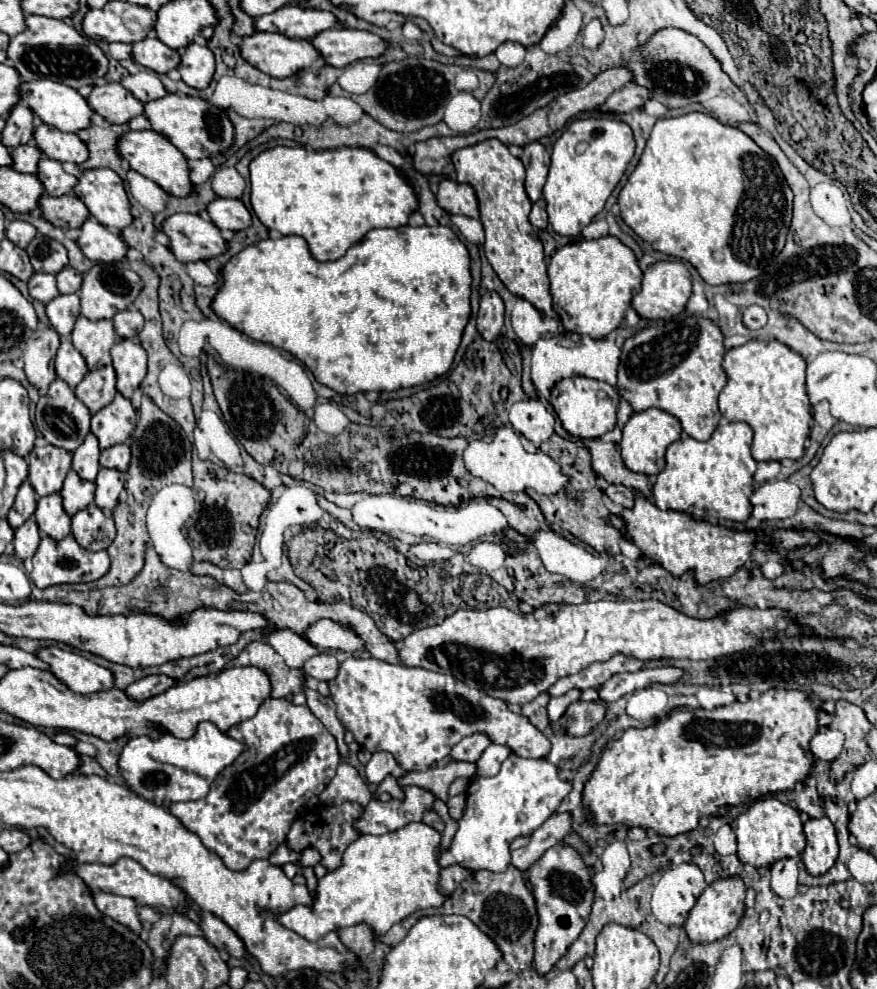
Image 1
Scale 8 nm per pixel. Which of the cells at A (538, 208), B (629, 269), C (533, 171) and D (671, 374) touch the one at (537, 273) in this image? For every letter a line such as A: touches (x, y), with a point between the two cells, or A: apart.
A: touches (529, 220)
B: touches (549, 290)
C: touches (524, 181)
D: apart

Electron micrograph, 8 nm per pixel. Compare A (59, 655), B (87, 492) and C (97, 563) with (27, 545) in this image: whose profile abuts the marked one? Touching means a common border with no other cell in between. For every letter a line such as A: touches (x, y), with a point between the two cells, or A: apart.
A: apart
B: apart
C: touches (37, 548)

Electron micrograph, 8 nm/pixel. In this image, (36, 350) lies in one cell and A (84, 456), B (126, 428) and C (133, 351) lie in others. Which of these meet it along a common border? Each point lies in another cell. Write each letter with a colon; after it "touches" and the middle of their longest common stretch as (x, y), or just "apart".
A: apart
B: apart
C: apart

